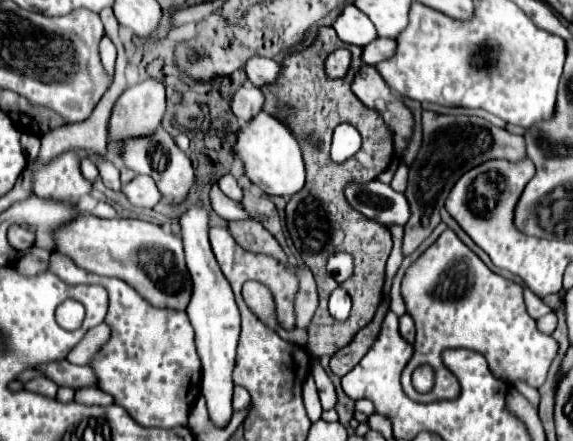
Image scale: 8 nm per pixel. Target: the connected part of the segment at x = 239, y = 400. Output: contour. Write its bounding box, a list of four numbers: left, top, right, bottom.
[233,386,251,410]

